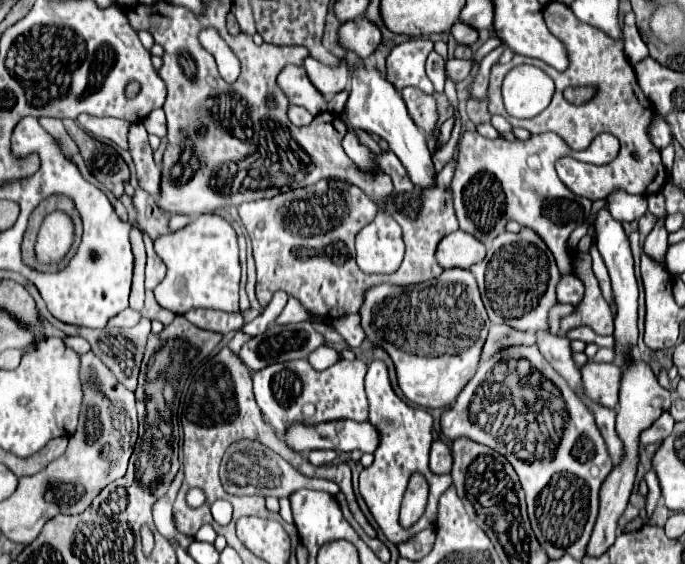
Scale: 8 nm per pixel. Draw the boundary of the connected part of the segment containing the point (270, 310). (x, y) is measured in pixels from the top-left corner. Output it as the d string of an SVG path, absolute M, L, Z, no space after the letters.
M281 290L275 292L275 294L273 294L273 300L269 302L269 306L267 306L257 318L249 322L249 324L244 325L241 328L241 332L251 337L255 337L257 334L263 334L267 327L277 320L277 316L279 316L281 310L285 308L285 304L287 304L287 294L281 292Z

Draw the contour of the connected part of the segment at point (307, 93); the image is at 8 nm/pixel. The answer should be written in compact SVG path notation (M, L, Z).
M285 66L283 72L277 78L279 88L295 106L305 106L313 116L327 110L325 98L321 92L311 84L311 80L305 74L305 68L301 66Z

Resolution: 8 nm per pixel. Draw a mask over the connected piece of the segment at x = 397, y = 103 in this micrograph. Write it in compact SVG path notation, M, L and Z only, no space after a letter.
M353 62L351 96L347 100L343 116L353 128L375 132L377 136L387 140L389 150L397 154L397 158L403 162L415 184L419 184L421 188L429 188L431 182L435 182L431 152L427 148L427 140L423 132L415 126L413 118L409 116L401 94L397 94L397 88L389 84L387 78L383 78L383 74L377 68L367 68L363 62Z

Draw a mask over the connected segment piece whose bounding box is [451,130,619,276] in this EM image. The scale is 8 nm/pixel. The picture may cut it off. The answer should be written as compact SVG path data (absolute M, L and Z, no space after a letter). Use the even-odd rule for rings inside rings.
M467 130L459 142L457 168L451 182L455 196L455 212L459 228L475 238L491 244L491 240L505 230L507 220L517 220L521 226L535 228L551 248L563 276L573 272L572 251L567 246L569 235L591 214L591 200L575 196L559 180L555 162L563 156L573 156L589 164L607 164L619 152L619 140L609 133L594 138L585 150L575 151L555 132L531 136L527 142L505 138L483 138L479 132ZM571 218L571 222L569 222Z

